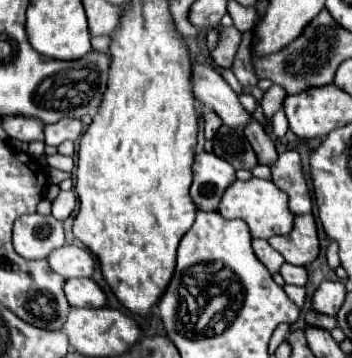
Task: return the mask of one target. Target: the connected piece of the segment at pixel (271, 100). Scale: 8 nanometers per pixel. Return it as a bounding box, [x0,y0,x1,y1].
[261,85,287,121]

